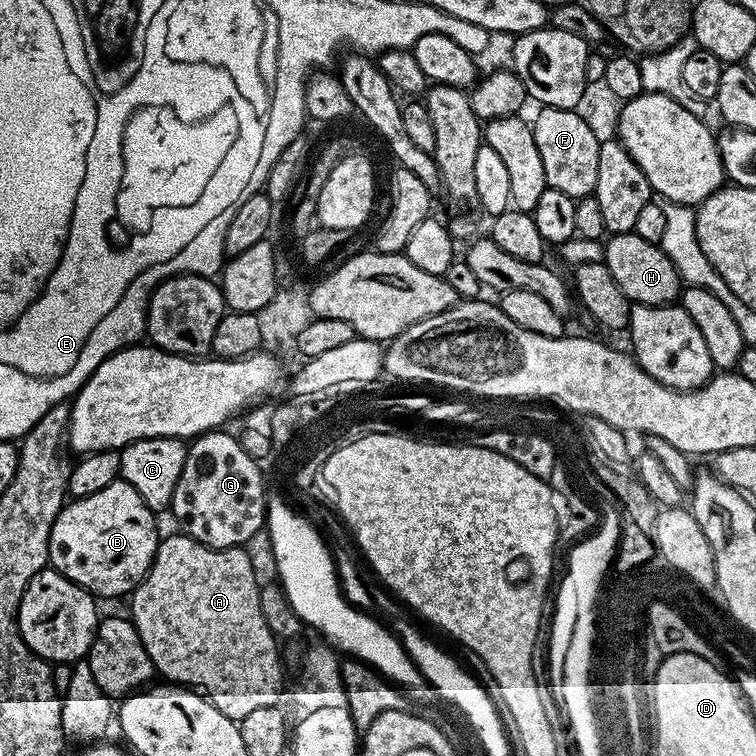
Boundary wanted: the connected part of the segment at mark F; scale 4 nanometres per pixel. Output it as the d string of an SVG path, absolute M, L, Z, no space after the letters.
M541 107L536 120L531 121L534 142L538 142L538 155L546 169L548 187L560 190L573 198L595 193L598 182L598 150L600 142L594 138L587 122L571 108Z

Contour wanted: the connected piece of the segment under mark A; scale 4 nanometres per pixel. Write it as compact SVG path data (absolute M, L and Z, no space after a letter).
M183 534L166 538L156 545L156 557L152 559L152 565L148 573L144 575L144 580L138 585L135 592L130 596L130 619L134 627L138 630L138 638L142 638L142 646L146 654L152 659L152 667L157 673L165 676L165 681L176 686L187 686L193 690L199 690L207 696L208 701L222 714L226 714L230 719L239 722L246 718L246 714L258 710L258 706L274 706L280 704L280 652L278 641L273 636L270 626L266 626L266 618L262 618L262 606L260 605L260 584L256 580L256 572L252 569L252 560L244 553L243 547L238 548L211 548L202 542L198 542L192 536Z

